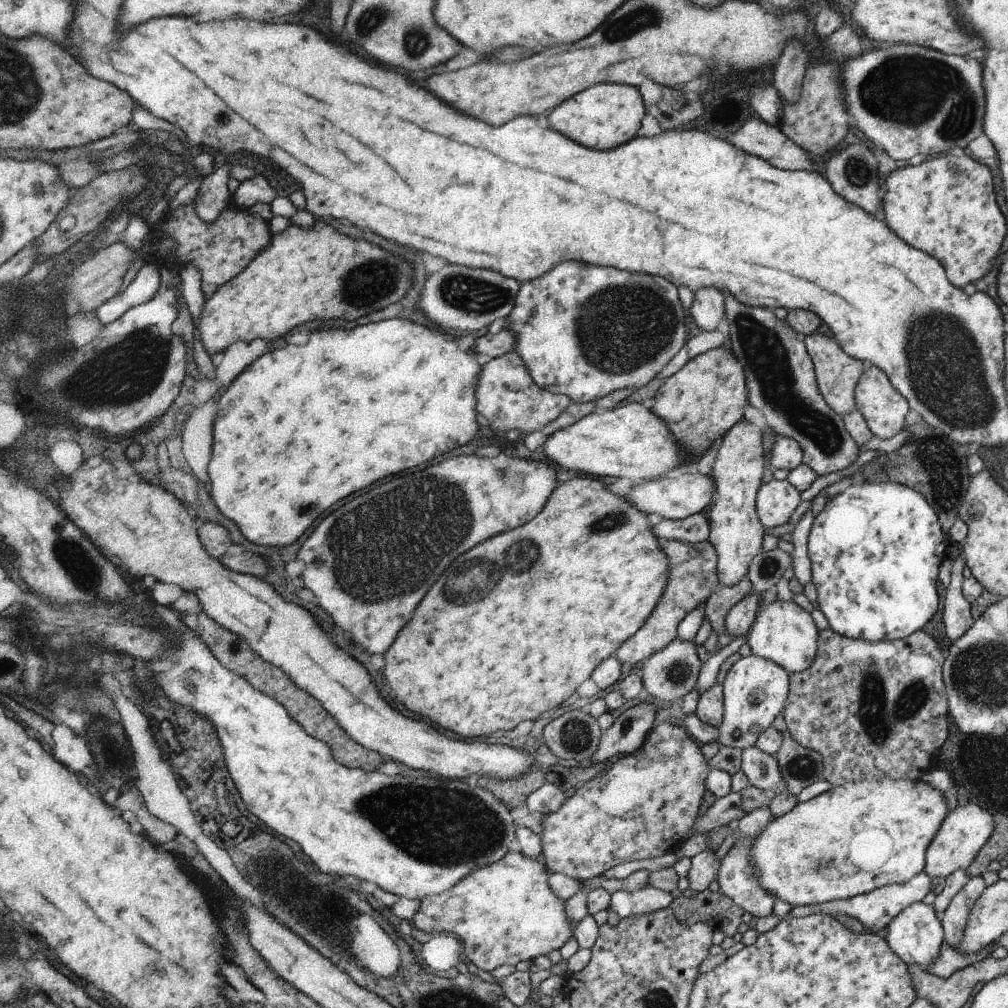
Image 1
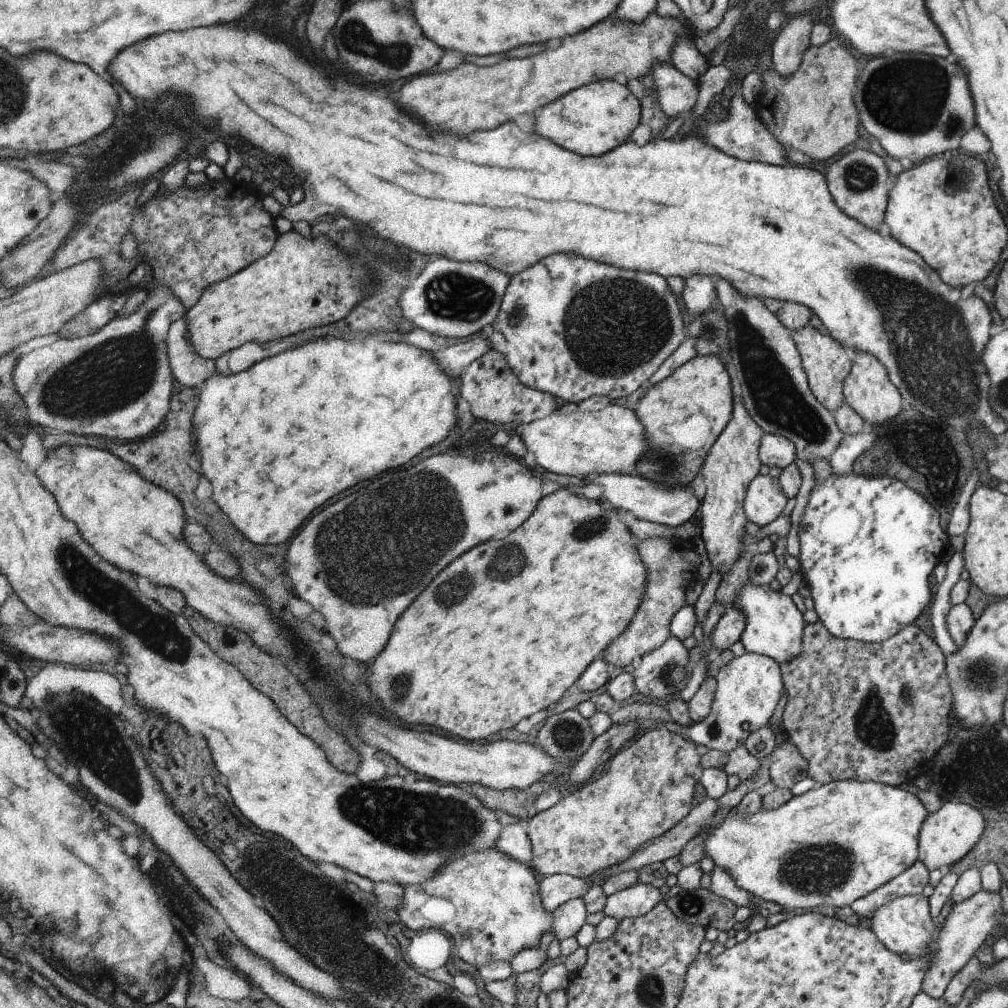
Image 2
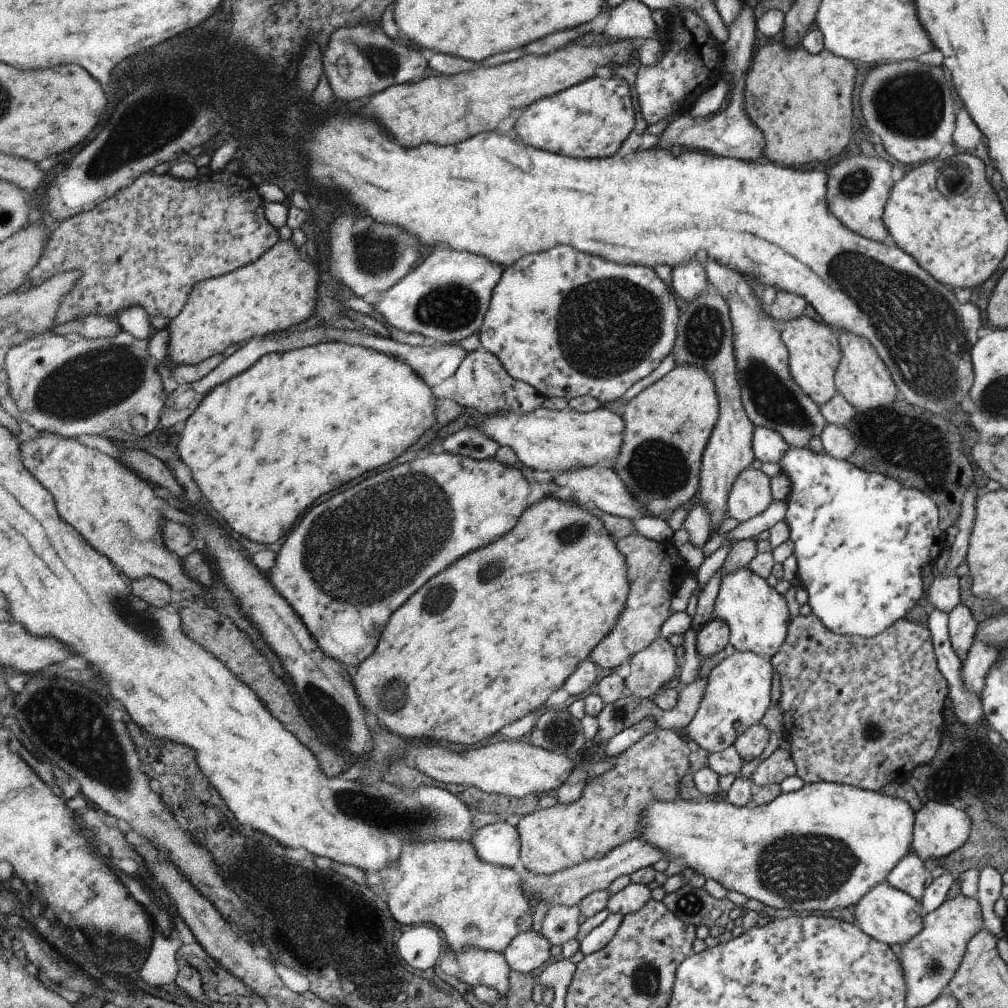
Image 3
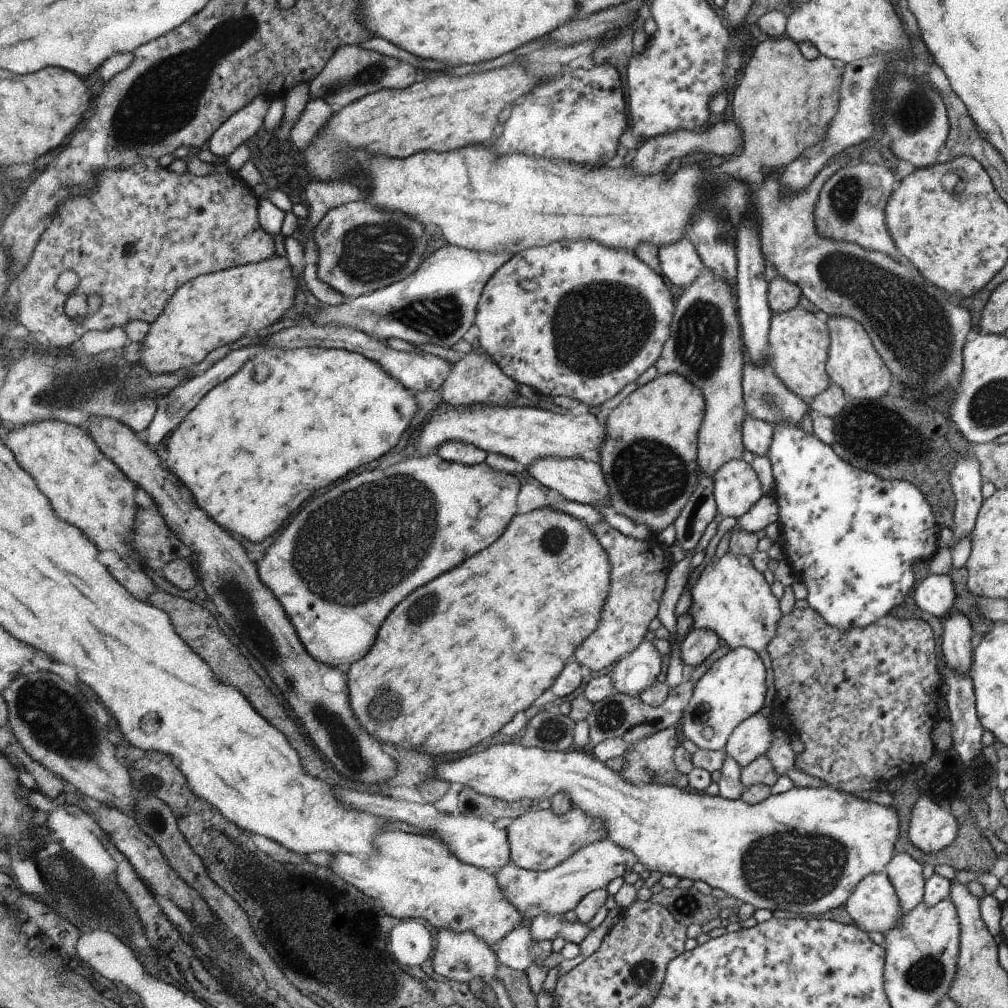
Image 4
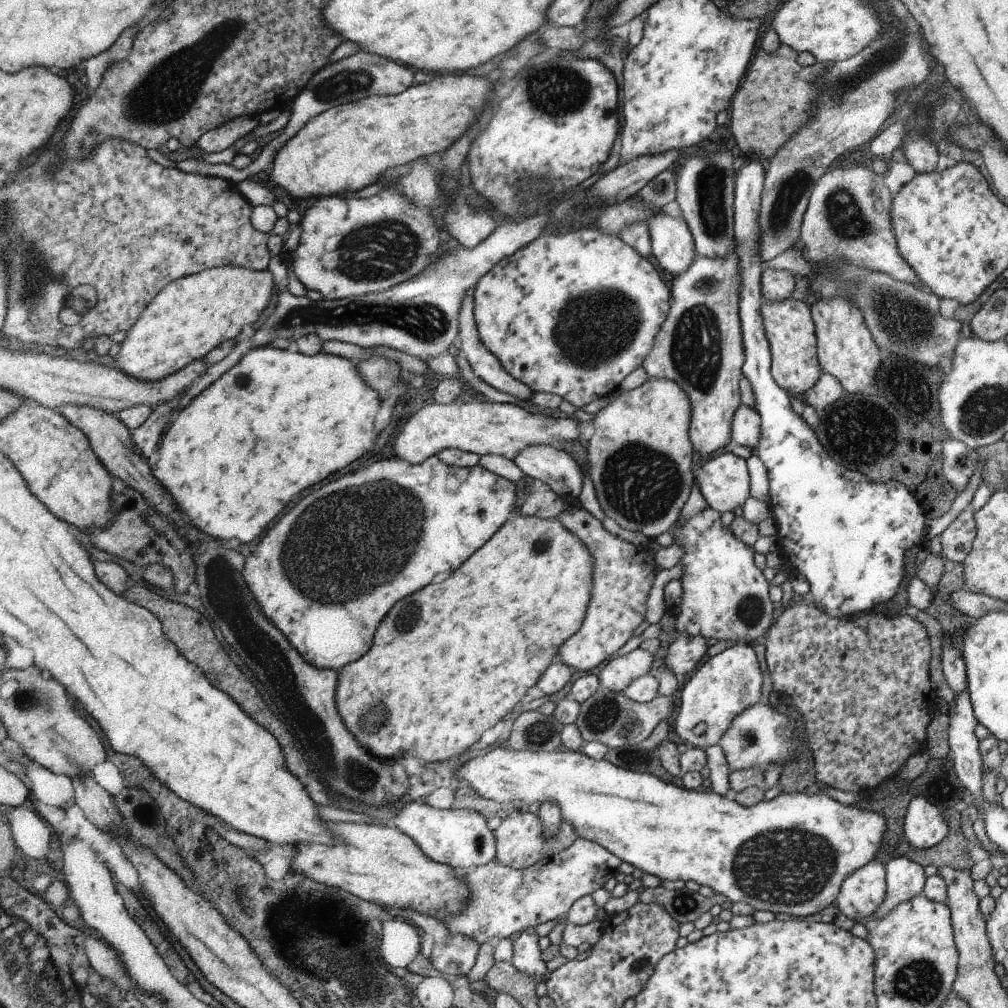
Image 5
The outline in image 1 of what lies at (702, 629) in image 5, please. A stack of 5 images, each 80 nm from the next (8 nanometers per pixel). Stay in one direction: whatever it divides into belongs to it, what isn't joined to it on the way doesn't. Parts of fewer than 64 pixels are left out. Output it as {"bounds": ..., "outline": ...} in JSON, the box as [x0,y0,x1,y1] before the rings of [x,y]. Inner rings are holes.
{"bounds":[747,600,819,675],"outline":[[[762,600],[758,612],[752,628],[748,631],[750,636],[747,644],[752,654],[778,663],[784,670],[788,670],[790,675],[808,670],[819,647],[819,629],[810,616],[811,612],[802,610],[792,600],[789,602],[776,600],[773,604],[764,604]]]}

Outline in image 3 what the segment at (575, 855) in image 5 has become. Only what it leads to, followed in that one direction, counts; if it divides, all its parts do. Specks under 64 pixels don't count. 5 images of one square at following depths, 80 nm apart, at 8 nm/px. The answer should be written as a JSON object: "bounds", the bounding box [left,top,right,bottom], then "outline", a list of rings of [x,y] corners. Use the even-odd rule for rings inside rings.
{"bounds":[520,839,665,907],"outline":[[[632,839],[630,842],[617,846],[605,857],[584,861],[553,875],[537,875],[524,868],[520,868],[520,874],[523,878],[524,892],[528,898],[532,898],[533,902],[544,899],[551,904],[551,907],[556,905],[574,906],[578,905],[591,892],[607,890],[618,876],[631,875],[642,867],[651,866],[654,862],[664,858],[665,854],[660,847],[644,839]]]}

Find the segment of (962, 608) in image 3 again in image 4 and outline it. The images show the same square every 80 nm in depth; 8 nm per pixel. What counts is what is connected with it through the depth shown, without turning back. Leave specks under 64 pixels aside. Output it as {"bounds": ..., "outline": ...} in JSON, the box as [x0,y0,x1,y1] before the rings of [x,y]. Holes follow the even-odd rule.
{"bounds":[941,611,973,673],"outline":[[[962,611],[942,619],[941,650],[946,664],[959,673],[968,673],[973,662],[972,623]]]}

